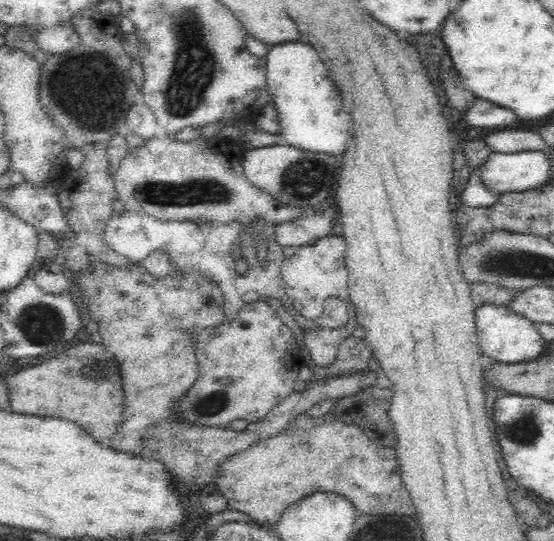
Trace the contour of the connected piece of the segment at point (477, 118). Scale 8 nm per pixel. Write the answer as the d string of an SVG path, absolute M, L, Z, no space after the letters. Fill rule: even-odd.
M477 98L464 113L466 122L471 127L487 129L513 129L521 121L515 111L507 107L497 107L491 101Z

